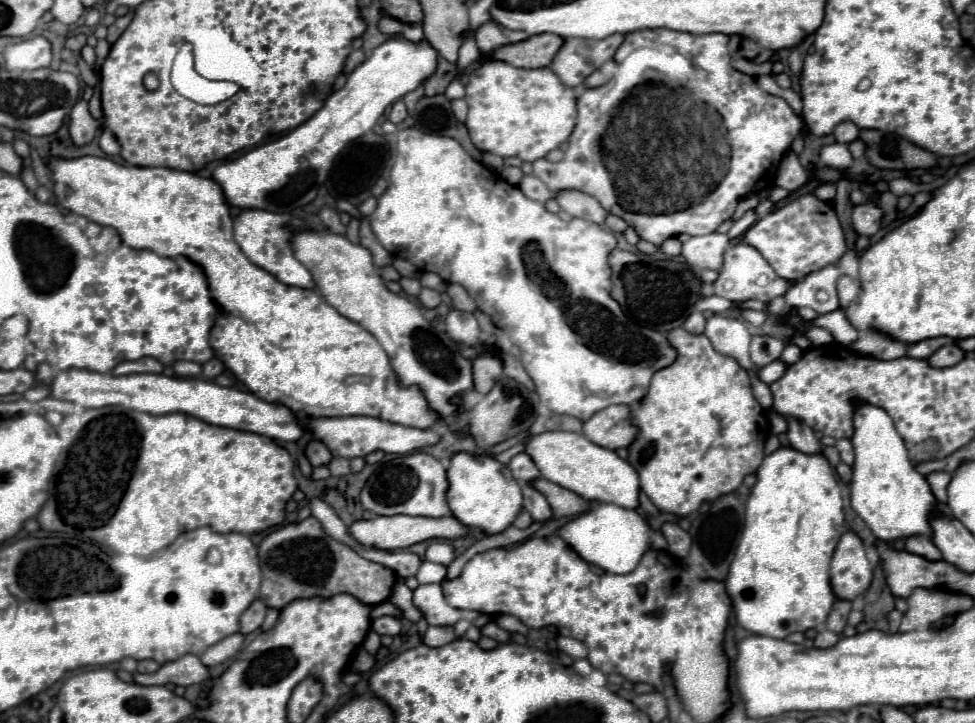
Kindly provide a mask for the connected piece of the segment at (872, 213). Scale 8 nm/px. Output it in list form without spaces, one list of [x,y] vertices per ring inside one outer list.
[[[874,204],[854,206],[854,210],[852,210],[852,222],[854,222],[854,230],[856,230],[858,234],[874,236],[874,234],[880,230],[882,210],[876,208]]]

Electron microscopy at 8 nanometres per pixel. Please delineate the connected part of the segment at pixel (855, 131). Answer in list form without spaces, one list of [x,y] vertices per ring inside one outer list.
[[[844,120],[834,128],[834,138],[836,138],[836,142],[842,142],[842,144],[856,140],[858,134],[860,134],[860,128],[854,126],[854,122],[850,122],[850,120]]]

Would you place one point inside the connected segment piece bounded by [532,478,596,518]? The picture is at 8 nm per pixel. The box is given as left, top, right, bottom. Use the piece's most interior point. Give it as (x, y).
(563, 502)

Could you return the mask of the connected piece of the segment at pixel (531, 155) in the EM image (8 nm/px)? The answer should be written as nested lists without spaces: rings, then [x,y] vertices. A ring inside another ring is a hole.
[[[486,60],[470,72],[464,100],[468,102],[464,124],[474,146],[502,158],[518,156],[524,162],[544,158],[568,140],[576,124],[574,88],[564,86],[550,68],[522,70],[500,60]]]

